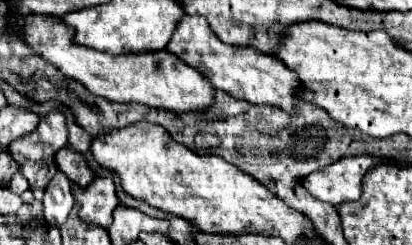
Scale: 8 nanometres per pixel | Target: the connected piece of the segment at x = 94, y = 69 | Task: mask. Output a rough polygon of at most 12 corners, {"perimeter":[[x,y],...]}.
{"perimeter":[[61,18],[25,42],[91,94],[175,114],[215,102],[209,78],[167,50],[111,58],[73,46]]}

